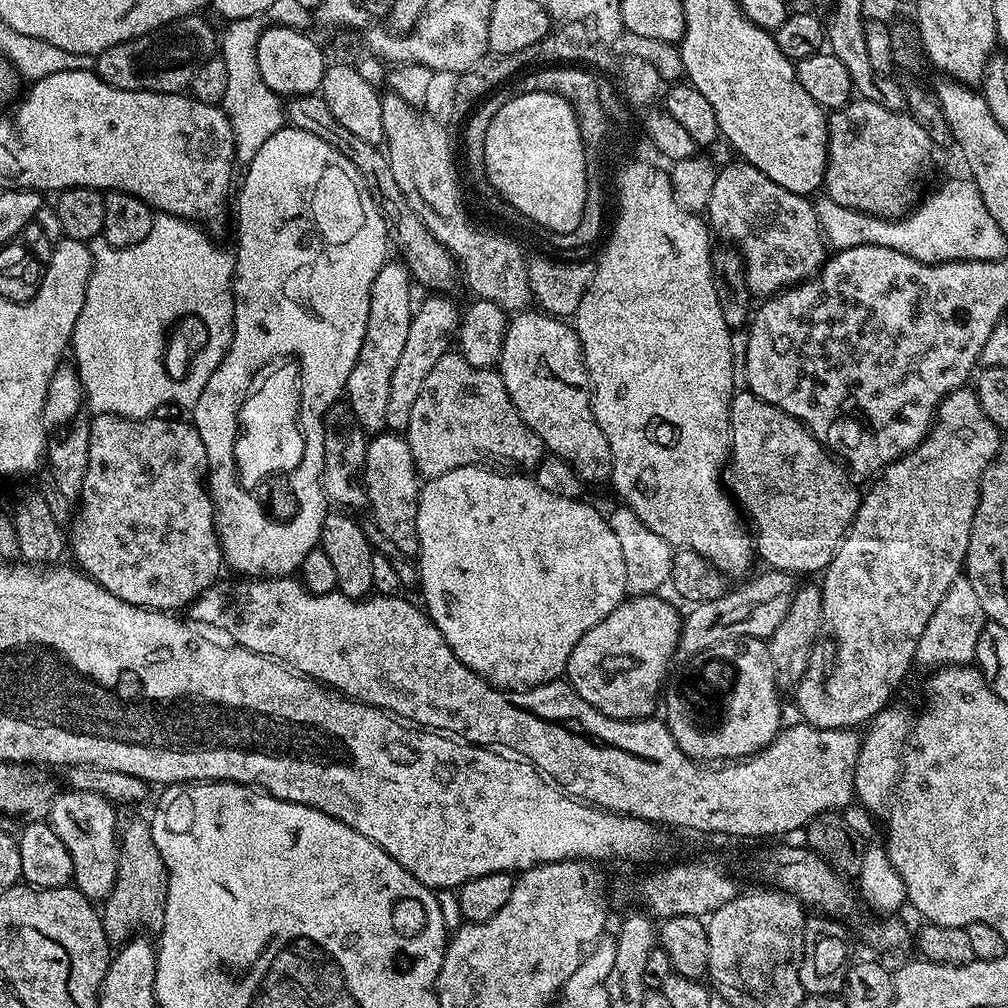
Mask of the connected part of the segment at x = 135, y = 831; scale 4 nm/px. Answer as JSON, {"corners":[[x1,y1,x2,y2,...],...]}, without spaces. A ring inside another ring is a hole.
{"corners":[[136,820,128,829,123,829,118,840,118,859,116,861,116,881,110,894,102,901,102,919,109,941,119,946,127,944,137,934,144,934,147,928,159,929,164,923,166,910,166,894,168,893,168,868,162,862,162,854,158,854,158,846,154,846,154,834,151,823]]}

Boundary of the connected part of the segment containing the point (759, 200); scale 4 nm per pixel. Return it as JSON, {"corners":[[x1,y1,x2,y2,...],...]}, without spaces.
{"corners":[[735,163,717,171,706,220,711,231,744,259,748,289,760,298,775,296,819,272,826,259,826,233,809,197,782,190,754,166]]}

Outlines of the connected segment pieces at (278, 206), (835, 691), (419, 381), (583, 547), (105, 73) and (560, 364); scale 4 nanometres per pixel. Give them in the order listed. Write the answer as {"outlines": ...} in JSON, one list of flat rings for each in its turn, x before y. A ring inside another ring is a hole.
{"outlines":[[[291,126,279,128,277,132,270,134,270,138,266,138,266,142,262,142,262,150,254,154,254,158,243,169,243,172,244,181,240,184,240,197,236,200,236,248,234,247,234,275,232,277,232,295,236,297,236,309,234,310,232,341,218,370,210,374,210,382,206,382,204,389,195,397,196,405,192,408,190,420,196,425,198,434,206,446,206,458,208,459,206,483,209,492,212,493,212,502,216,506,216,533,220,536,220,549,224,552,224,564,232,567,236,574,244,578,275,578,292,576,299,569,302,558,306,558,306,554,310,554,310,550,317,548,320,543,322,522,330,508,322,483,324,421,329,408,345,395,350,370,354,370,358,360,358,350,362,348,362,342,366,338,366,322,370,318,370,290,374,286,374,278,378,270,389,259,390,241,380,207,377,206,376,198,366,186,366,182,362,182,362,174,358,174,356,167,345,156,338,154,334,146,322,142,322,138,314,134,306,134,306,130,298,130],[232,444,276,444,276,448,280,448,280,444,304,444,304,456,300,456,300,472,293,474,296,468,296,456,288,460,288,456,280,456,280,452,276,452,276,464,268,464,268,456,260,456,260,452,252,448,252,452,248,452,248,464,240,464,240,468,244,468,244,480,248,480,248,476,256,480,260,472,264,472,264,476,272,480,272,484,268,484,268,488,272,488,272,496,256,496,256,484,244,484,244,480,236,476,236,464,232,464],[289,490,296,490,298,494,296,504,300,504,300,508,296,508,296,512,288,512,288,508,284,508,284,500,292,500,292,496,288,496],[268,500,280,500,280,512,284,512,284,516,292,516,292,520,288,520,288,524,280,524,276,516,268,516,266,509,262,506,262,504,268,504]],[[965,386,954,390,950,395,943,400,943,402,938,406,936,411,936,419,932,425,932,429,928,431,928,437,921,442,914,451,908,453,907,456,899,456,898,459,893,460,883,472,879,473,876,485,873,486,869,492,865,491,863,493,862,499,860,501,860,509,856,511,856,517,852,520,851,526,848,527,848,533,844,535,843,540,840,541,840,545,836,547,836,552,832,555,832,561,828,564,827,568,824,569,822,573,822,591,824,594,824,601,822,602,822,626,820,627,820,636,816,640,816,645,812,651,812,657,808,663,808,669,799,682,796,683,794,689,794,695,796,695,796,708,800,711,799,719,806,724,813,724,815,728,850,728,855,729,856,724,861,724,861,726,867,725,871,721,873,716,879,714,883,708,889,707,893,703,892,695,900,688,900,683,904,680,904,675,907,674,911,668,914,668,914,661,916,659,916,647,918,646,918,638,922,638,922,630,926,630,926,622,930,622,930,614,934,614,934,609,937,608,938,602,942,602,942,598,946,595,946,590,950,590,950,586,958,579,959,576,965,571,964,559,968,553,968,547,970,546,970,526,974,522,974,510,978,506,978,494,980,493,980,479,982,478,982,470,986,470,986,466,994,458,994,454,1000,448,1000,441,1002,439,1001,429,994,426,994,422,990,422,990,418,986,418,986,414,982,414,982,406,978,402,975,391,971,387]],[[428,294,424,301,415,305,410,322,410,334,406,334,406,346,398,358,398,366,394,366,394,374,390,378,390,399,386,405,386,425,391,431,400,434,410,422,410,410,414,410,414,402,418,394,426,386,426,378,430,378,430,370,434,370,434,362,438,358,449,355,454,344,454,333,460,326,461,309,448,294]],[[471,464,458,470,450,470,438,478,427,481,420,489,418,502,418,567,420,570,419,591,424,591,423,607,428,617,438,626,442,638,454,650,454,654,470,670,474,670,490,684,505,690,523,690,537,688,539,684,549,684,551,680,559,680,565,675,570,650,578,646,578,638,586,634,606,614,610,614,626,598,626,567,622,558,621,543,609,524,609,517,598,509,584,504,583,499,571,500,558,498,558,494,550,494,536,484,528,474,509,474,504,470,493,470,488,466]],[[193,14,191,16,185,16,182,20,177,20,171,26,165,27,163,30,157,30,155,32,148,32,145,36,139,36,137,40,131,41,126,44,115,44,110,46,105,52,101,52,96,57,96,65,94,71,97,78,102,82,106,82,111,88,117,88,118,90,126,90,127,92,179,92,183,93,185,89,191,85,194,74,198,70,198,66,202,66,206,61,211,60,213,56,218,52,218,32,215,32,206,21,203,20,203,15]],[[543,310,517,311,507,321,504,341,500,352,498,371,522,422,542,438,545,449,551,455,562,458,589,485,600,484,612,475,610,442,598,426,592,413,592,390,588,382,588,371,584,365,584,352,575,327,563,319,549,316]]]}

